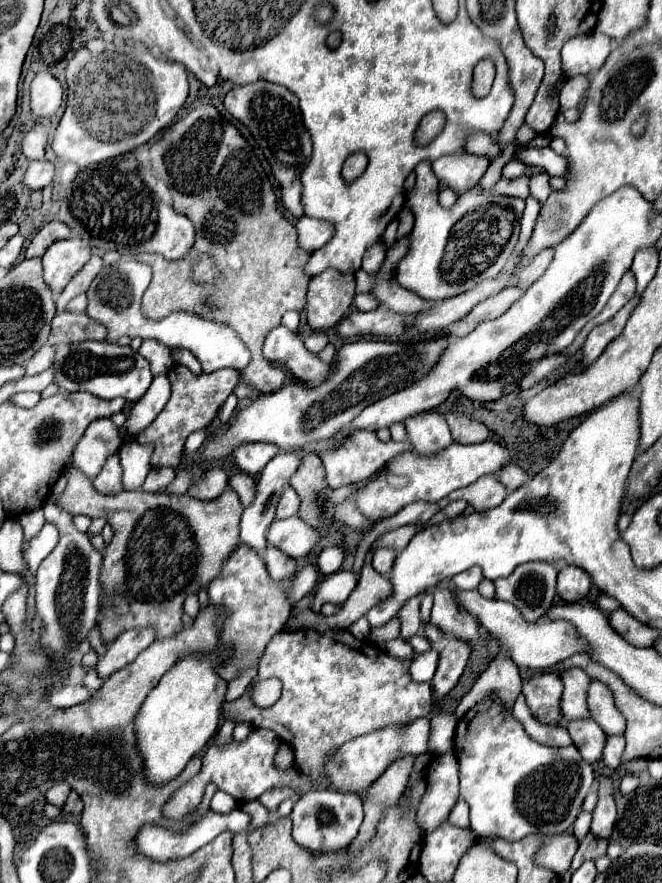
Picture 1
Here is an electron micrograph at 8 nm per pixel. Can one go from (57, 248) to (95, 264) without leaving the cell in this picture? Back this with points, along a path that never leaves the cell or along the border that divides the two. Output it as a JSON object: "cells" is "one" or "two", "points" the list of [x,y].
{"cells":"two","points":[[56,296],[64,291],[64,288],[80,270],[83,270],[83,267],[87,265],[91,257]]}

